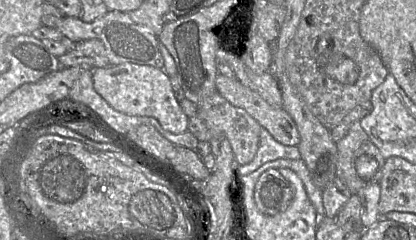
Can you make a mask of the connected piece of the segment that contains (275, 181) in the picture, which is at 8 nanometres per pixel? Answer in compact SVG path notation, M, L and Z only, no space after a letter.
M268 169L258 178L254 188L254 200L264 215L274 216L287 209L294 197L292 185L278 169Z

